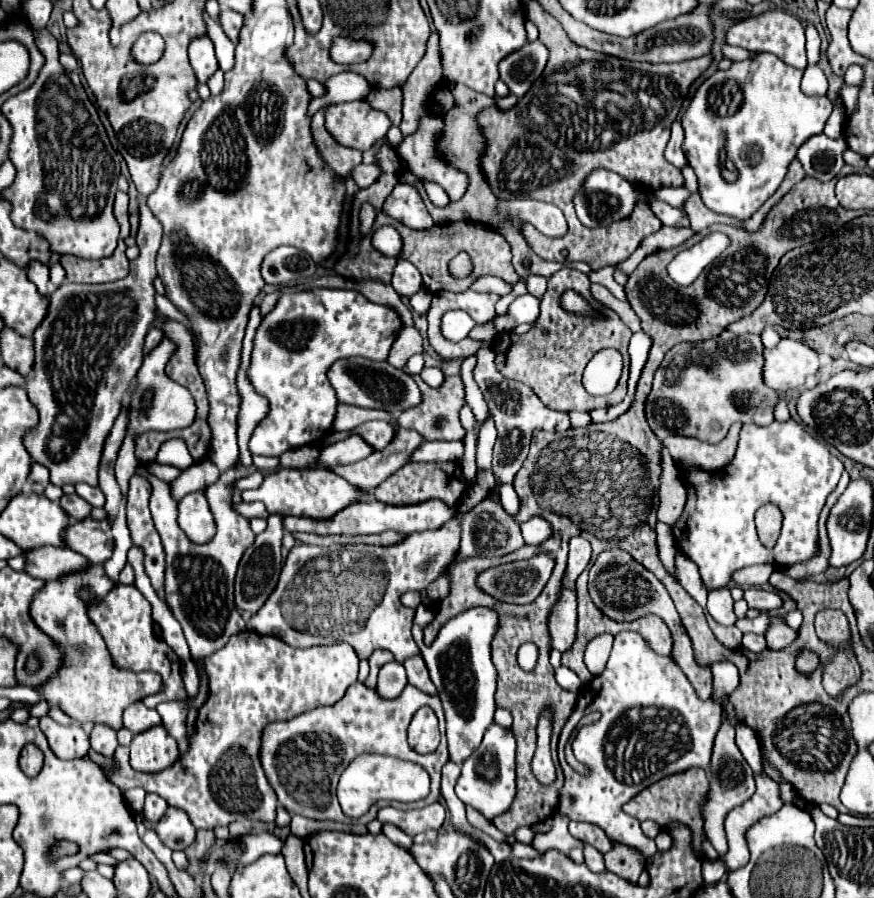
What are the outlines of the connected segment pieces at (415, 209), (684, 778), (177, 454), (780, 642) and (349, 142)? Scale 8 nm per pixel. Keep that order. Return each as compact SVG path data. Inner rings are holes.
M399 183L383 203L383 213L401 221L411 229L427 229L433 225L433 219L413 185Z
M693 767L693 769L687 769L683 773L665 777L663 781L657 781L655 785L643 789L643 793L635 795L629 803L623 805L623 811L635 815L639 821L651 819L651 821L659 823L661 827L667 825L667 821L687 823L695 833L695 853L701 857L703 819L701 819L701 813L699 813L699 801L703 799L703 793L707 793L707 775L701 767Z
M169 439L167 443L163 443L161 451L157 453L157 463L173 465L173 467L185 471L187 467L193 465L193 457L189 455L185 441L181 441L181 439Z
M773 615L773 622L778 622L771 625L771 629L765 634L767 639L767 647L769 649L785 649L787 645L791 645L797 639L797 633L793 629L789 629L783 622L783 617L780 615Z
M363 99L351 101L351 105L343 103L339 107L343 109L325 111L325 129L343 147L359 151L371 149L387 135L391 127L391 119L383 111L377 111L367 105L367 101Z

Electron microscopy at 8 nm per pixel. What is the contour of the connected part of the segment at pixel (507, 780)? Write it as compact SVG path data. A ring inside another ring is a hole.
M495 721L489 725L479 749L463 763L455 793L463 803L479 809L489 819L507 811L515 797L515 737L511 729L505 729Z

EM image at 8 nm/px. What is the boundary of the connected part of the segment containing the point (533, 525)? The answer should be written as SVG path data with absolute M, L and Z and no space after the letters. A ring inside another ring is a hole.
M533 517L520 525L521 533L527 545L539 545L549 539L551 527L541 517Z

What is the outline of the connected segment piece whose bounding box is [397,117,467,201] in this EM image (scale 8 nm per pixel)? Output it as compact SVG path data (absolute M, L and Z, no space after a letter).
M425 117L419 131L405 137L397 151L417 177L439 183L451 201L459 201L467 189L467 177L435 155L435 135L441 131L441 127L443 123L439 117Z

